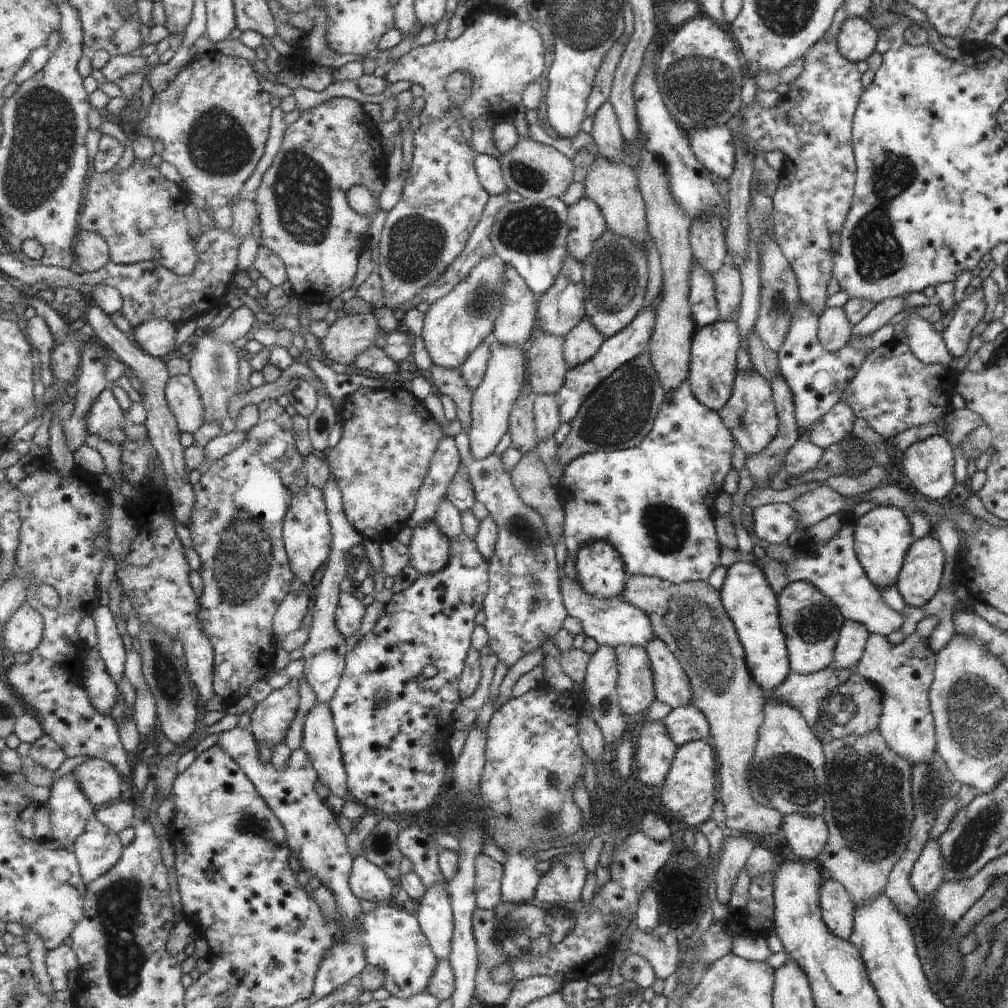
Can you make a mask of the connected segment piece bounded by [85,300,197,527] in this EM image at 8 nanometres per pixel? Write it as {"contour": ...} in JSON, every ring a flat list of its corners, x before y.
{"contour":[[91,300,87,301,86,309,87,319,94,332,99,336,110,348,110,351,116,358,125,362,128,370,132,375,136,376,142,382,142,392,139,392,143,398,143,404,147,411,147,420,150,431,150,438,154,444,156,453,159,454,163,462,163,468,167,476,166,487,169,496,173,502,175,518,185,527,190,526,192,516,194,516,194,508,196,508,197,494,195,485,189,480,189,472,185,458,185,450,187,449,182,444,182,430,179,427,176,415,173,413,172,407,167,399,167,388,170,382,170,372,166,365,166,359,155,357,153,354,147,353,142,347,139,346,128,332,122,332,114,320,112,315,104,312,96,303]]}

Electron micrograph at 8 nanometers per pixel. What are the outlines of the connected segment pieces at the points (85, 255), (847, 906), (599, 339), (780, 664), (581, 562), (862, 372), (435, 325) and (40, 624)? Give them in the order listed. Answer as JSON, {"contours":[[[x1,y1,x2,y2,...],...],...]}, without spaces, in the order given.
{"contours":[[[81,230,80,242,75,244,75,249,79,254,83,272,96,272,114,262,111,246,102,234]],[[824,880,820,886,820,908,828,932,848,941,852,936,855,905,844,886,838,881]],[[590,318,582,321,566,338,565,354,571,368,590,362,607,341]],[[744,558,730,565,719,591,727,614,738,628,750,673,766,693,774,692,792,670,788,660,786,638,780,628,777,595,770,588,760,564,750,558]],[[602,540,583,546,574,573,596,598,610,599,624,594,631,579,623,555,610,542]],[[896,339,869,351,840,402,846,402,856,418,862,418,886,440,914,426,928,422,944,422,951,412,951,397,955,394,958,372,942,364,924,364,907,344]],[[498,256,486,258,448,296,431,305,426,312,423,340,435,364,461,369,464,362,468,362,468,358,488,340,488,336,495,334,496,322,504,310,506,265]],[[26,602,6,624,5,643,10,657,36,652,44,642,45,630,43,614]]]}

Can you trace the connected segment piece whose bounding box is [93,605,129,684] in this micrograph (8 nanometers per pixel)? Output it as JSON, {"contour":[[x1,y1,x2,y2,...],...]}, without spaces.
{"contour":[[99,605,93,617,99,630,100,654,104,657,112,678,117,684,122,684,127,676,129,651,126,650,122,632,118,628,118,620,109,605]]}

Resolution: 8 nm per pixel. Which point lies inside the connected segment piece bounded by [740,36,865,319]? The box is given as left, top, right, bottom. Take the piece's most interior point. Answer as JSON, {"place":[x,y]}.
{"place":[812,125]}

